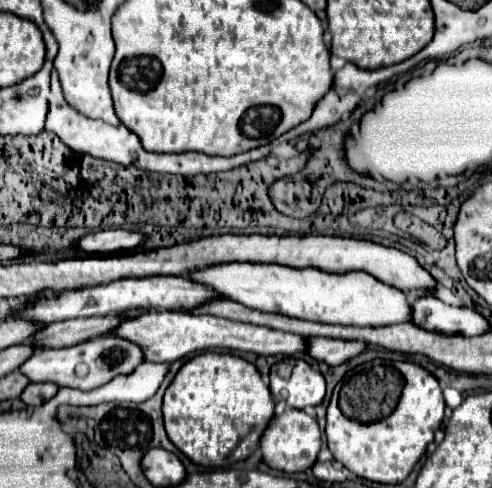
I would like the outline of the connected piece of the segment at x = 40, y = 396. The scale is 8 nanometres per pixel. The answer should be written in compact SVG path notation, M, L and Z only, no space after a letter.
M39 382L39 384L29 384L23 392L21 392L21 400L27 404L27 406L39 406L43 404L45 400L49 400L53 394L57 394L57 384L53 382Z

